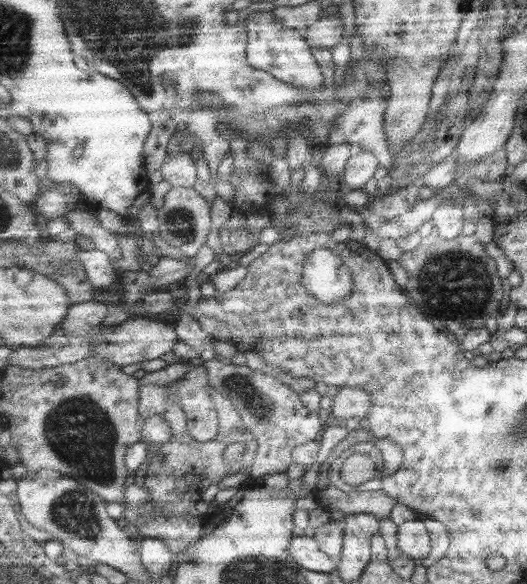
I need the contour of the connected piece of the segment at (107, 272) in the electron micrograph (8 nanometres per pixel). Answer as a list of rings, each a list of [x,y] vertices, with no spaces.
[[[75,244],[75,260],[83,264],[87,276],[89,276],[89,282],[95,286],[95,288],[105,288],[109,284],[115,282],[115,278],[121,278],[121,272],[115,272],[113,268],[113,260],[107,252],[101,252],[101,250],[85,250],[85,248],[79,248]]]

